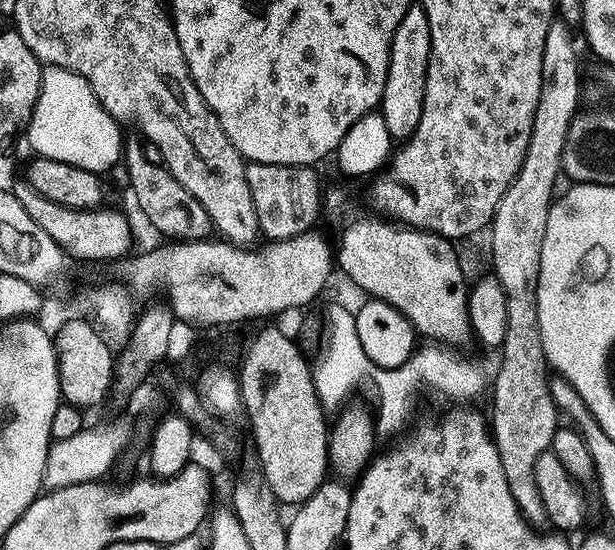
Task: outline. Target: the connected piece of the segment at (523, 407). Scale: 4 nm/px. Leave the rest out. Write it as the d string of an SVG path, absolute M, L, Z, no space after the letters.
M554 19L547 27L547 43L543 43L543 83L539 87L539 107L535 107L535 123L531 123L531 143L527 143L527 155L515 179L507 187L503 199L499 199L491 228L488 230L488 233L490 232L489 253L493 256L491 273L503 287L503 295L507 295L507 335L503 335L503 343L499 350L501 366L497 369L497 378L491 381L491 389L493 385L491 432L499 451L499 459L503 463L503 475L507 475L507 487L511 487L511 495L525 520L538 531L544 530L549 525L549 516L547 509L543 507L539 487L535 487L533 468L539 455L550 452L552 437L559 426L557 405L551 399L549 390L551 377L547 372L545 352L539 335L539 307L537 306L539 259L543 251L543 235L549 218L549 206L555 200L553 188L556 187L557 177L559 178L561 173L561 155L567 131L570 122L579 112L577 104L581 101L581 69L577 66L577 49L573 46L573 35L575 35L574 30L560 19Z

